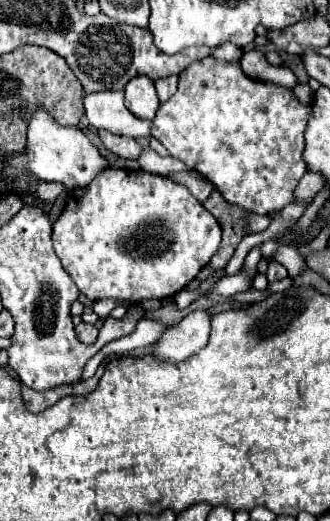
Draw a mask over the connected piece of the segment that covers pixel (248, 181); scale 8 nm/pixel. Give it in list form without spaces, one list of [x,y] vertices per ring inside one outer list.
[[[203,57],[181,71],[177,93],[159,105],[151,135],[163,143],[171,157],[209,179],[229,203],[259,215],[269,215],[295,201],[295,187],[305,175],[303,149],[309,115],[311,105],[301,103],[291,89],[277,83],[259,83],[247,77],[239,63]]]

